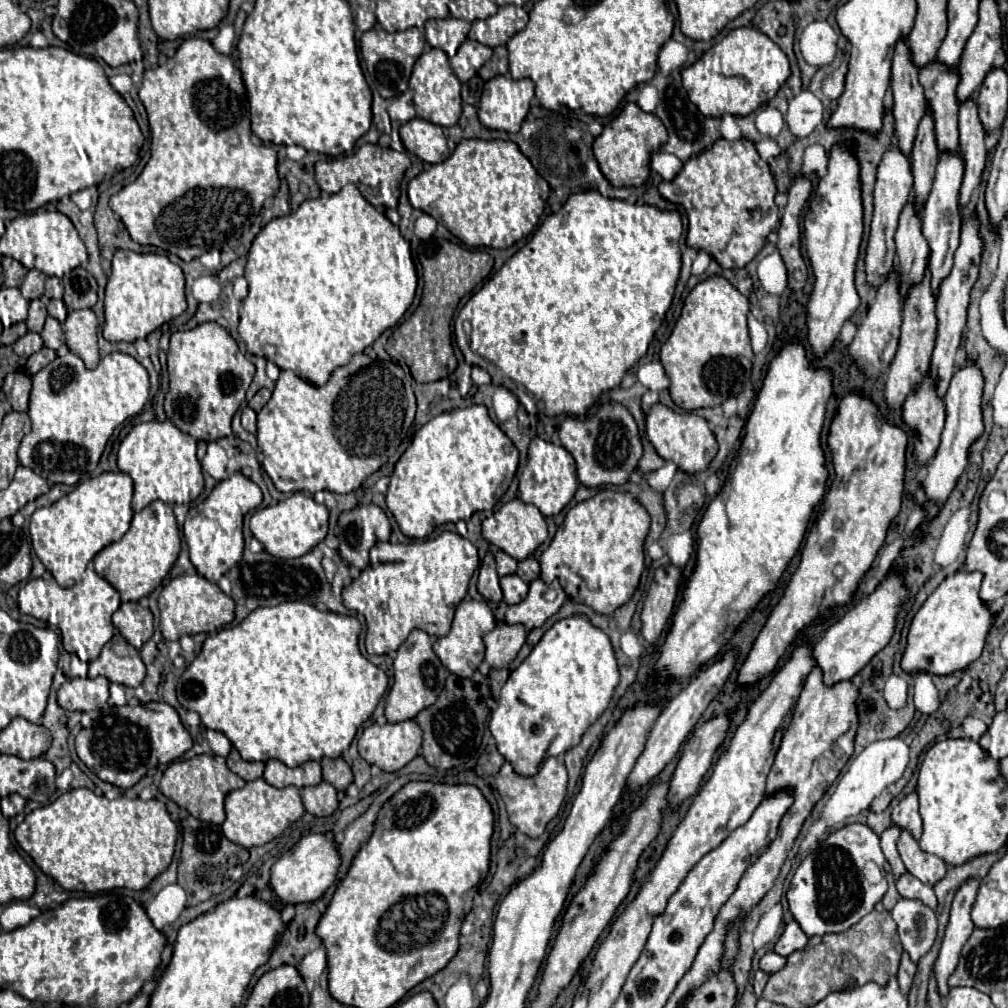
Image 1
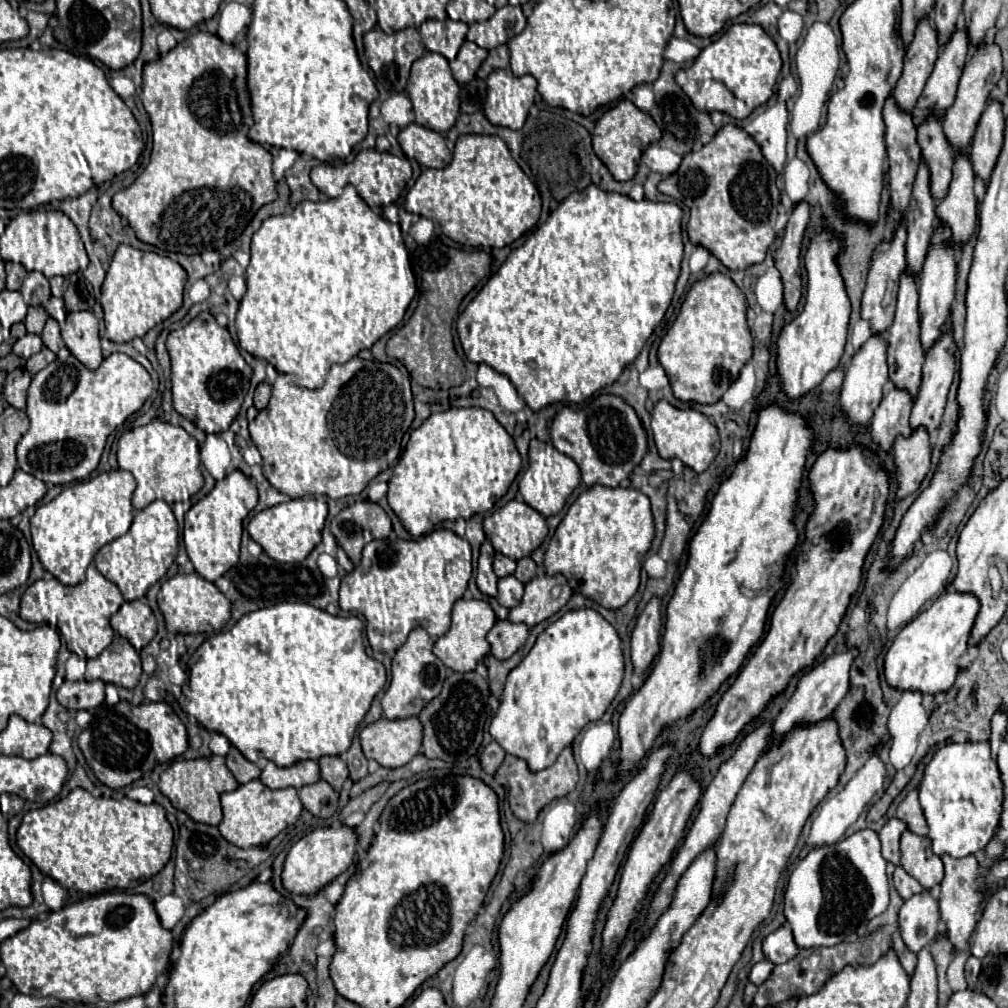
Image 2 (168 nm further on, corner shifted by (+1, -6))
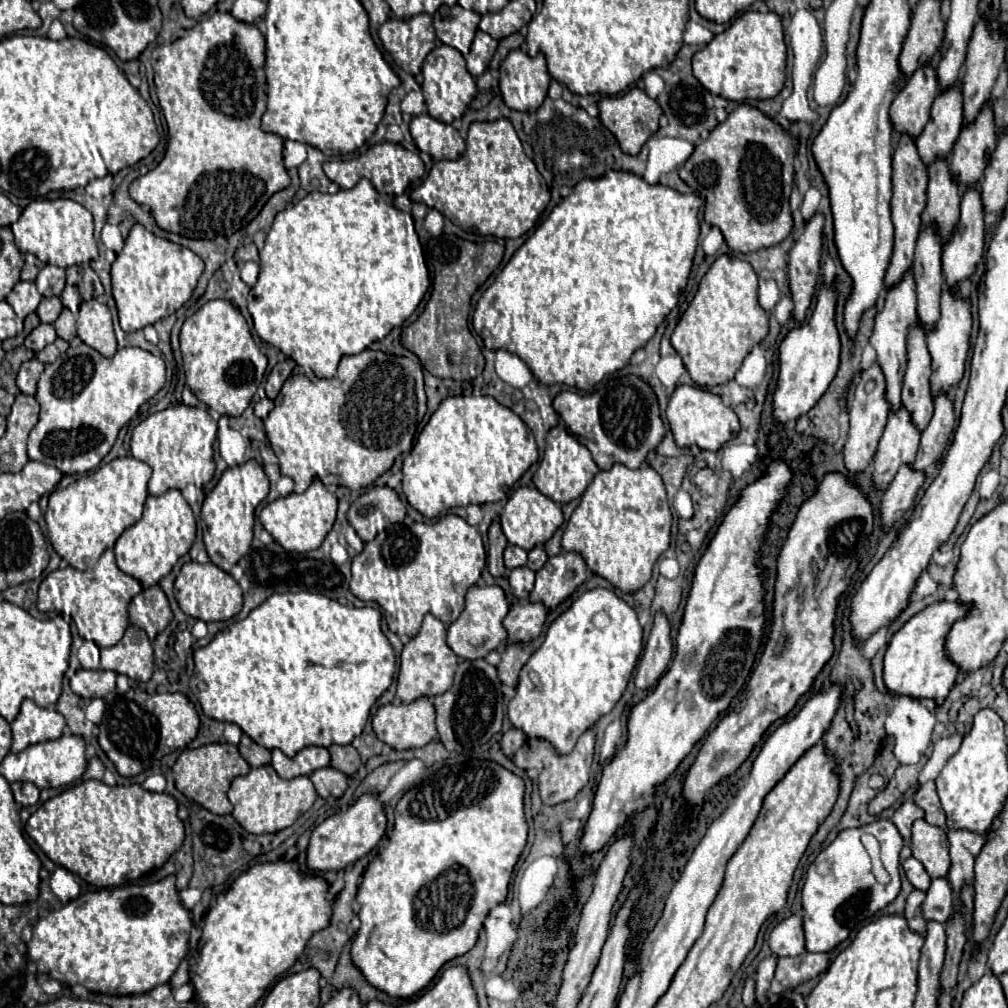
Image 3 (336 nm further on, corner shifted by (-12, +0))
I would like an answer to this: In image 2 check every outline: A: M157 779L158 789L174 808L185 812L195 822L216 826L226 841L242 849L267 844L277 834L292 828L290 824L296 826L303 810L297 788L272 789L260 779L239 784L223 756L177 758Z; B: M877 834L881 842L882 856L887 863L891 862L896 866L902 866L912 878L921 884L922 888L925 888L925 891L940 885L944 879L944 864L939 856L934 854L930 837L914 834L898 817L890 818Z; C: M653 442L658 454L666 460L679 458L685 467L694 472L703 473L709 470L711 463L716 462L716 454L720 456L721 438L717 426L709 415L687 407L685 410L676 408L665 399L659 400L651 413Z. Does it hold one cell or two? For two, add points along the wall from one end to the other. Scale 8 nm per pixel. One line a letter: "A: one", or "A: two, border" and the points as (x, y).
A: two, border (239, 785), (231, 791), (225, 791), (219, 797), (222, 817), (217, 827)
B: two, border (907, 829), (899, 838), (899, 865)
C: one

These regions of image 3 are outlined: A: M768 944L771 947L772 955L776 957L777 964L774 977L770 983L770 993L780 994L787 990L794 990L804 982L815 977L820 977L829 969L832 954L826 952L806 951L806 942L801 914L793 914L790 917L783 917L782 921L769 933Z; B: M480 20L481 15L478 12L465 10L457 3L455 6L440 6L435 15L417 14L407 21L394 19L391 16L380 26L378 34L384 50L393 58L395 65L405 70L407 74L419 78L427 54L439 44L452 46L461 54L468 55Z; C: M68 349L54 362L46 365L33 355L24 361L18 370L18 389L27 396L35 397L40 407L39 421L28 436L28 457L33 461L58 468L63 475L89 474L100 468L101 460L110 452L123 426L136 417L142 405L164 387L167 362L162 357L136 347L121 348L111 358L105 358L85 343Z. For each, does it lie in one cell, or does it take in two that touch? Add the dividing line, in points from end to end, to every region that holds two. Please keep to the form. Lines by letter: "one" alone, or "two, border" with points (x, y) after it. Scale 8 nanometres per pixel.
A: two, border (806, 951), (797, 955), (776, 957)
B: two, border (432, 15), (432, 26), (435, 38), (439, 43)
C: two, border (45, 365), (36, 383), (34, 396)

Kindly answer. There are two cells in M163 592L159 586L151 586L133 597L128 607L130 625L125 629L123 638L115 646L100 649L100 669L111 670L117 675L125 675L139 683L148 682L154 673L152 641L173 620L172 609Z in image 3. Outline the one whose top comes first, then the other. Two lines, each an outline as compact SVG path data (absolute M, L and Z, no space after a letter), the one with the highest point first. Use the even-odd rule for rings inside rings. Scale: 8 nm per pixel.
M151 586L133 597L128 607L130 625L143 629L154 641L173 620L167 596L159 586Z
M129 625L115 646L100 649L100 669L148 682L154 673L152 641L143 629Z

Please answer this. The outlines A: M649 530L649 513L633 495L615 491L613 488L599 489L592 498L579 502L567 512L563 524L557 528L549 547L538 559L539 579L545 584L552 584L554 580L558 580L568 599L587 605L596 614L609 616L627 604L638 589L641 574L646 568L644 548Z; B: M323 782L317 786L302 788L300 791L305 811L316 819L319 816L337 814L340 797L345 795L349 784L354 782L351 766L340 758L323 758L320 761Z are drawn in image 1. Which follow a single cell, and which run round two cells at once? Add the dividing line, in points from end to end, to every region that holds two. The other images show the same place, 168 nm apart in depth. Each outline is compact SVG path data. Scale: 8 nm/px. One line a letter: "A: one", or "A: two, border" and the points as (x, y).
A: one
B: two, border (323, 781), (326, 781), (339, 797)

